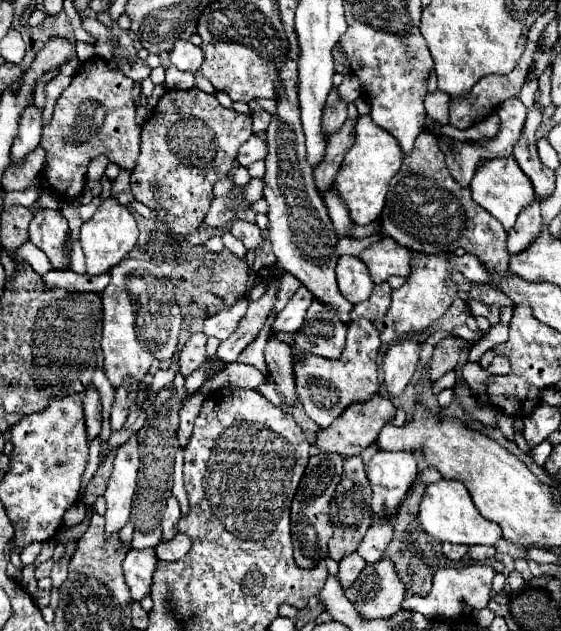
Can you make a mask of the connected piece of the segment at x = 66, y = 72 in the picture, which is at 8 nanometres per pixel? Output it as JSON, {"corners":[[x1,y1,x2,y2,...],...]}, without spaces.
{"corners":[[72,58,72,60,60,70,60,74,46,84,46,88,44,88,44,92,46,92,46,106,44,106,44,112,42,112,42,122,44,122,44,126,52,120,54,104,56,104,58,96,62,94,62,90,70,84,70,80,72,80,72,76,76,74,78,66,80,66,80,60,78,60,78,58]]}

